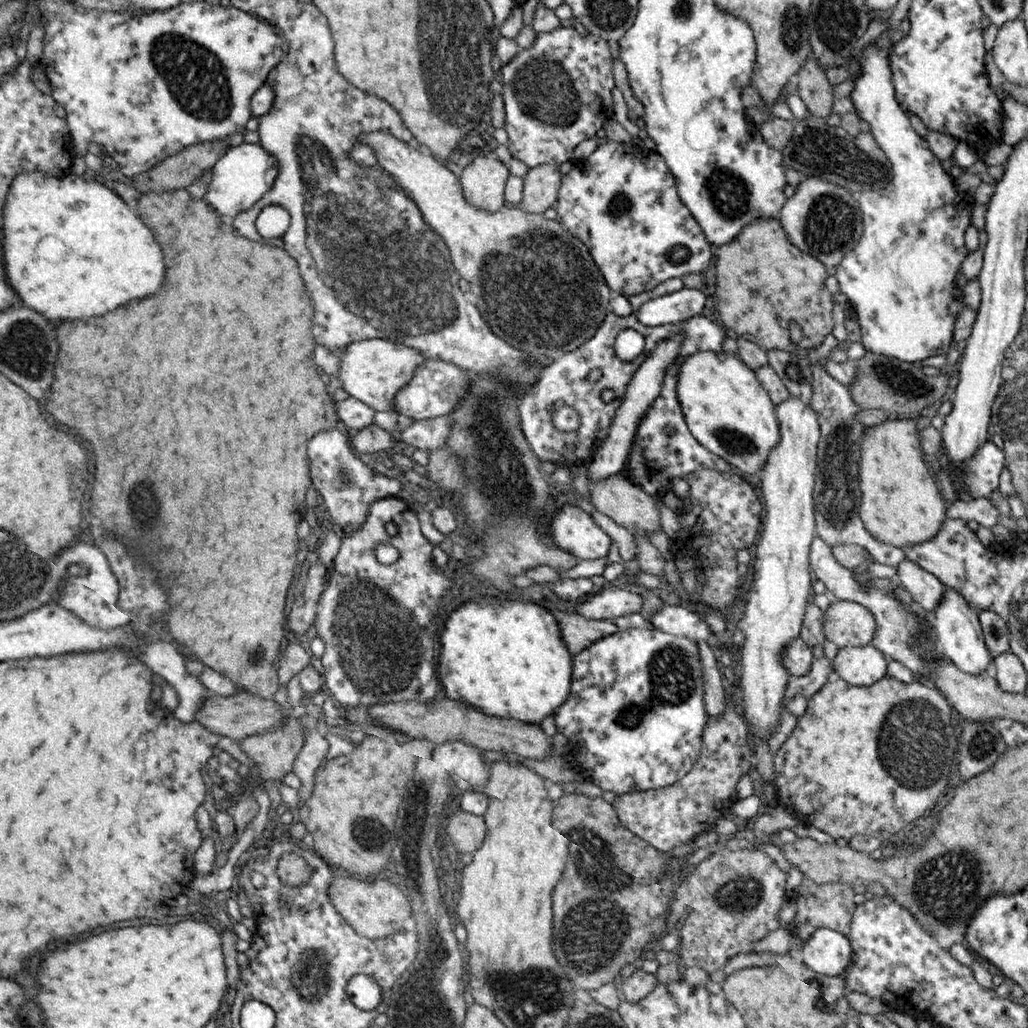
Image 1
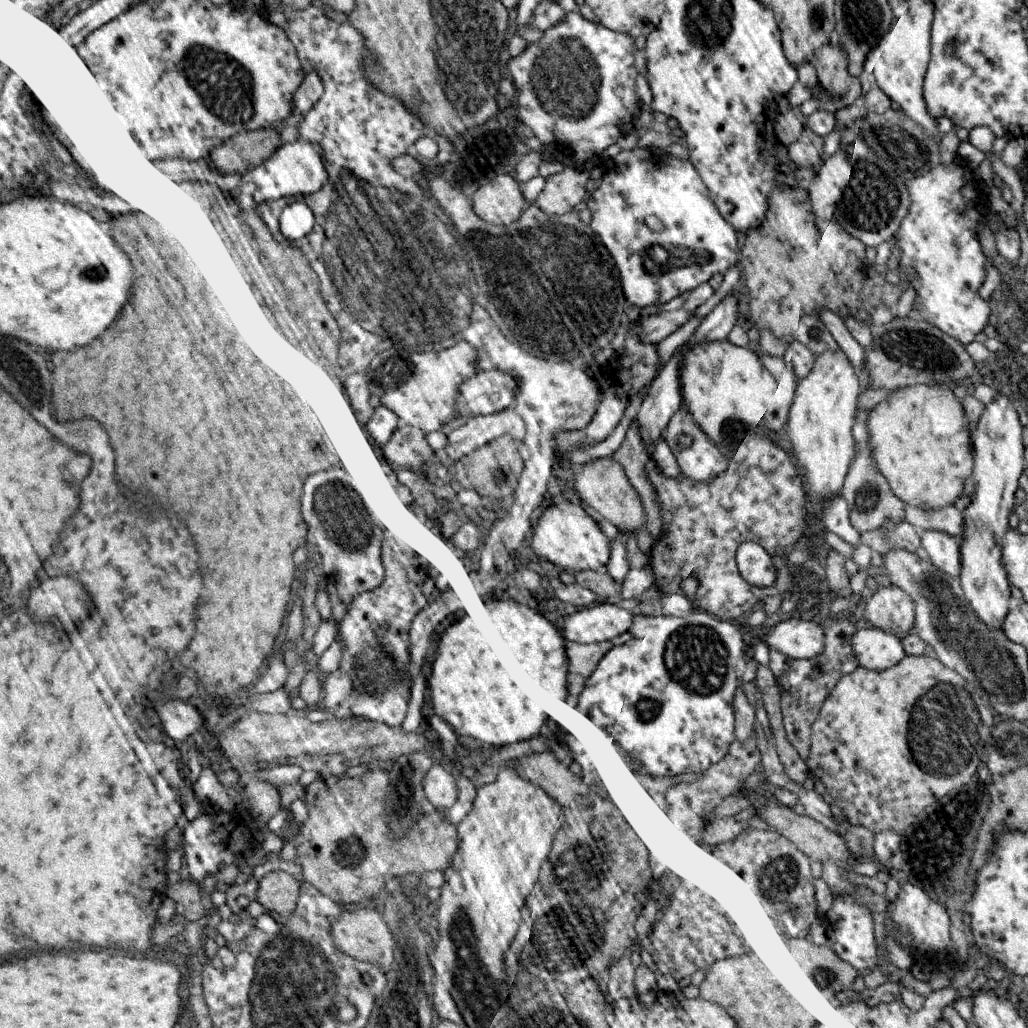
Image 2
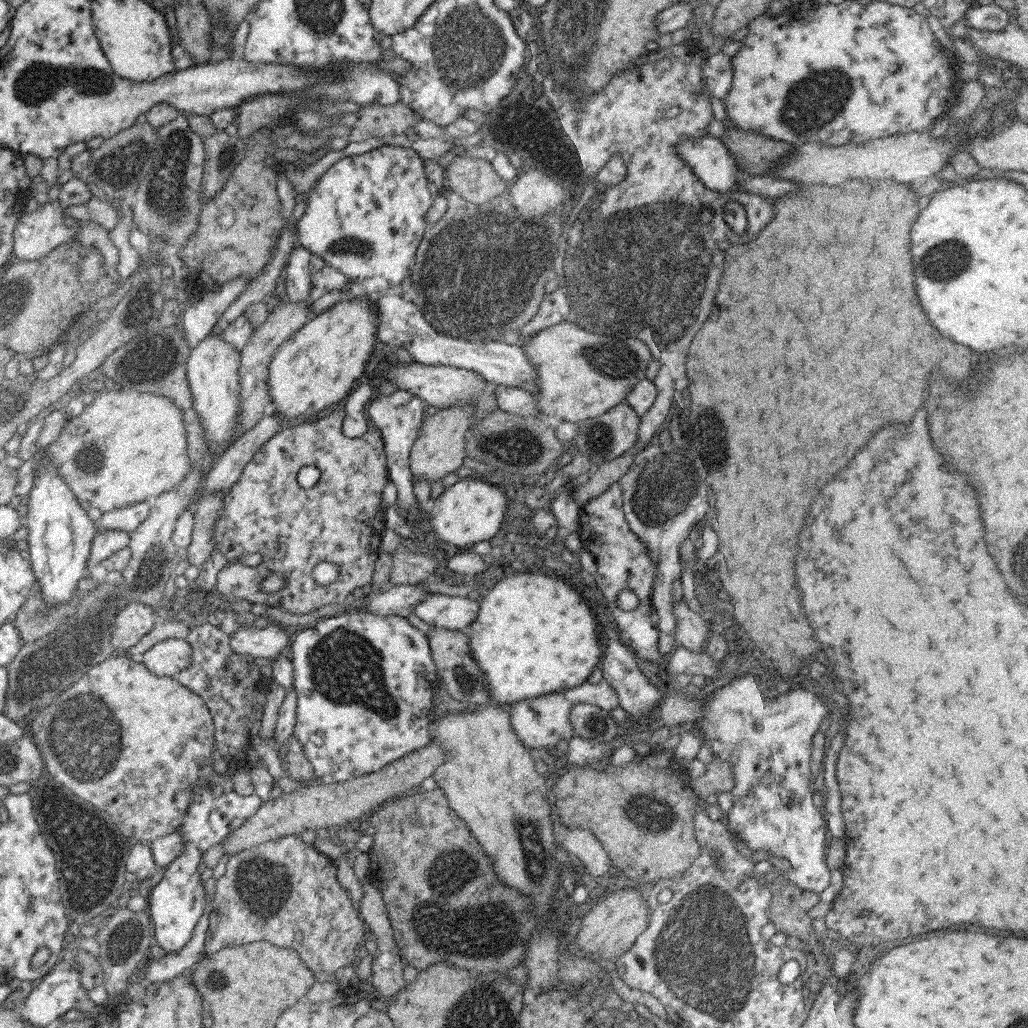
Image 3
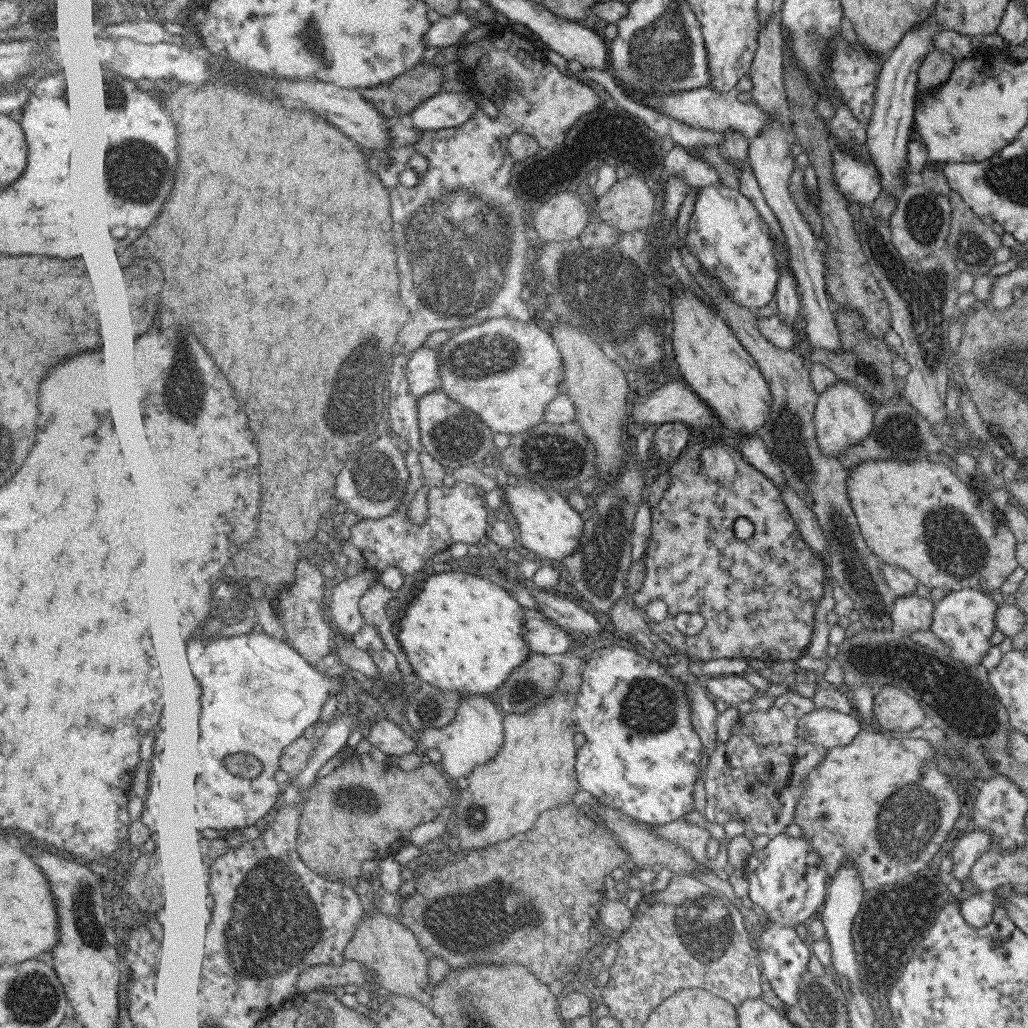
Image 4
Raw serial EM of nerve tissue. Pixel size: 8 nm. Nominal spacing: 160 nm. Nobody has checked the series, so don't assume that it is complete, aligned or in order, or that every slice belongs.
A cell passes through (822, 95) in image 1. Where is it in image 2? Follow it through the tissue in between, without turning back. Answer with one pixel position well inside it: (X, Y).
(831, 67)

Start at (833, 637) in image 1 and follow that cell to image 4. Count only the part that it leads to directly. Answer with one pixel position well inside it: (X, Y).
(894, 710)

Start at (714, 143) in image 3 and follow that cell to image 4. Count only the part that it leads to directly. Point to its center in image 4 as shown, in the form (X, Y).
(446, 110)

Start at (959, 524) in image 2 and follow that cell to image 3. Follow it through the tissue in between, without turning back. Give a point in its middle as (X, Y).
(127, 520)

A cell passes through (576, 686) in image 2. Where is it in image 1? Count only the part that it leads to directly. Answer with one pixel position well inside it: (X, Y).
(577, 634)

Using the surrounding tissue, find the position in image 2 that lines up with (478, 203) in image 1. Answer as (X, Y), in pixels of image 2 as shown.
(496, 210)

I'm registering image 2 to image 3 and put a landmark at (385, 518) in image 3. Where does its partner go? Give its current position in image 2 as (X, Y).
(640, 538)

